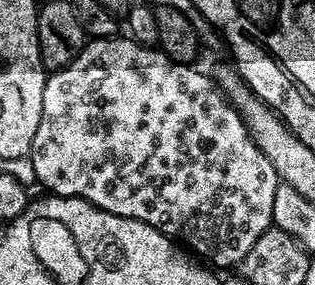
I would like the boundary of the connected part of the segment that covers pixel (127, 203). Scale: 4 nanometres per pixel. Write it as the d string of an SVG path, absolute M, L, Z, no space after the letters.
M133 38L122 39L91 39L67 68L47 75L40 126L36 130L36 138L29 154L34 167L34 179L39 185L42 183L46 187L47 193L75 196L88 201L89 204L95 204L105 212L144 222L183 245L191 244L203 256L203 261L211 260L206 262L233 269L252 250L252 246L256 246L256 238L260 238L260 234L264 234L264 230L271 228L274 223L272 201L276 199L276 186L280 182L276 170L272 162L264 156L260 146L250 137L250 131L242 116L211 77L209 80L204 73L197 72L197 67L168 58L161 47L140 44Z

